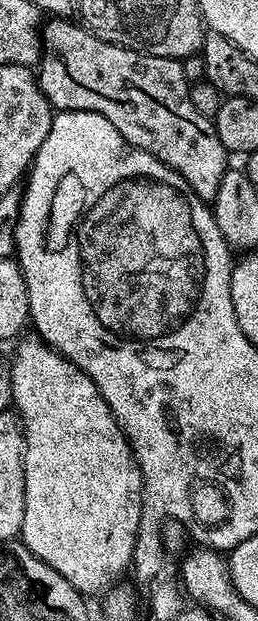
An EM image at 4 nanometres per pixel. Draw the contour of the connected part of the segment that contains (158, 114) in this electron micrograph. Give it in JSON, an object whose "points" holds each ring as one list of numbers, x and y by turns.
{"points":[[51,17,41,27,43,52,37,64,37,78,41,93,51,102,52,108,56,112,92,111,105,117,129,145,157,157,157,161,178,173,193,189,193,193,197,193,197,197,204,201,215,200,221,177,229,170,229,152,221,145,214,122,195,108,191,100,192,88,183,76,182,62,144,55,142,51,130,51,128,47,107,43,78,22,70,21,67,17]]}

